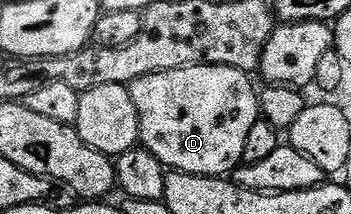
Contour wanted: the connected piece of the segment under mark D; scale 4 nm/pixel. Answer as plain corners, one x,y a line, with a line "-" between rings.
187,65
162,71
161,73
150,73
135,77
128,85
130,99
134,101
134,111
138,115
138,127
140,128
140,145
155,155
169,170
177,173
189,173
190,175
202,175
203,177
224,177
229,171
241,164
246,147
246,135
250,135
250,127
254,127
256,121
261,120
260,98
257,86
252,86
253,78
247,73
238,71
234,67
222,67
221,65

